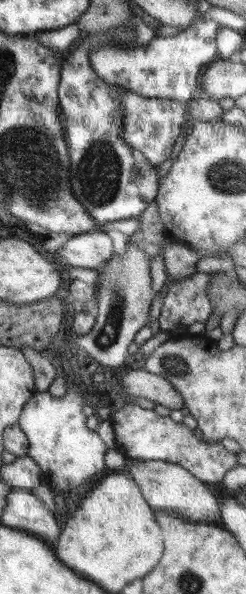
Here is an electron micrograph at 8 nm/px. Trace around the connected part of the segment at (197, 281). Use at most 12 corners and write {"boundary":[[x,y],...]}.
{"boundary":[[196,272],[168,282],[161,330],[206,323],[216,316],[211,277]]}

